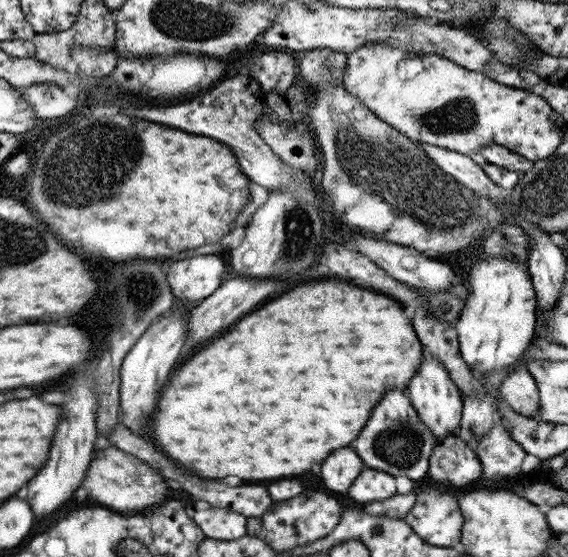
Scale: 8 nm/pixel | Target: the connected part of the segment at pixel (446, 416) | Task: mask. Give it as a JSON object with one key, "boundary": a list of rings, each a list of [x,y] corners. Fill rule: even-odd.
{"boundary":[[[426,351],[424,361],[420,365],[420,373],[416,373],[416,377],[412,377],[412,381],[410,381],[408,397],[410,397],[410,403],[417,411],[420,420],[424,422],[424,426],[432,432],[436,443],[452,434],[460,425],[463,396],[459,387],[456,387],[456,384],[450,379],[448,370],[443,366],[443,363],[435,357],[430,357],[428,351]]]}

